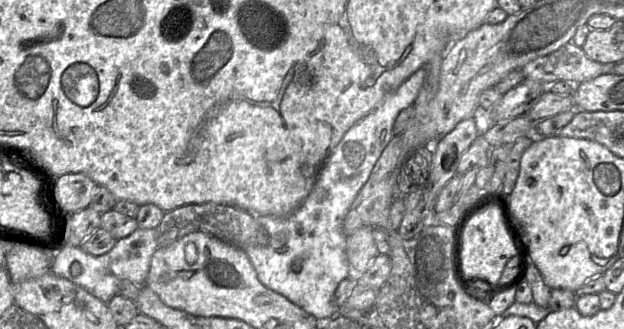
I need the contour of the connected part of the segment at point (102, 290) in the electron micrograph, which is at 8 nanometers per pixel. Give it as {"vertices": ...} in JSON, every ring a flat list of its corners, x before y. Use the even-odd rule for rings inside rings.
{"vertices":[[137,228,129,236,117,240,109,252,100,256,90,255,79,246,65,245,52,256,50,271,83,287,93,296,108,303,113,296,118,294,121,280,130,280,138,286,145,285,151,258,158,247,157,229]]}

